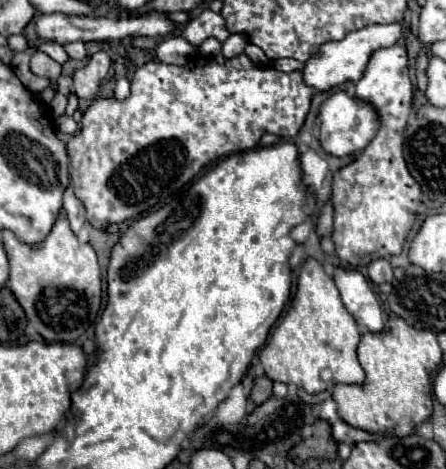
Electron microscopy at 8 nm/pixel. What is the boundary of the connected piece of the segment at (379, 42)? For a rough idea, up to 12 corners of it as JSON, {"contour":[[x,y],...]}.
{"contour":[[401,23],[367,25],[321,45],[303,79],[317,91],[365,73],[395,45]]}

